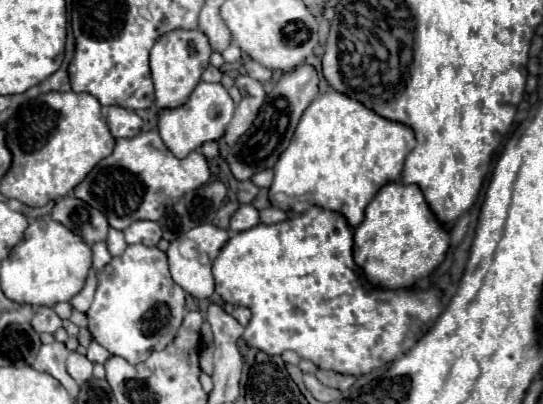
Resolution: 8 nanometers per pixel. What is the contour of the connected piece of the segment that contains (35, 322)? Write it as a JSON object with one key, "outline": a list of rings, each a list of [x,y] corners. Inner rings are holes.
{"outline":[[[40,306],[30,324],[40,334],[40,332],[56,332],[62,326],[62,320],[56,316],[56,312],[52,308]]]}

